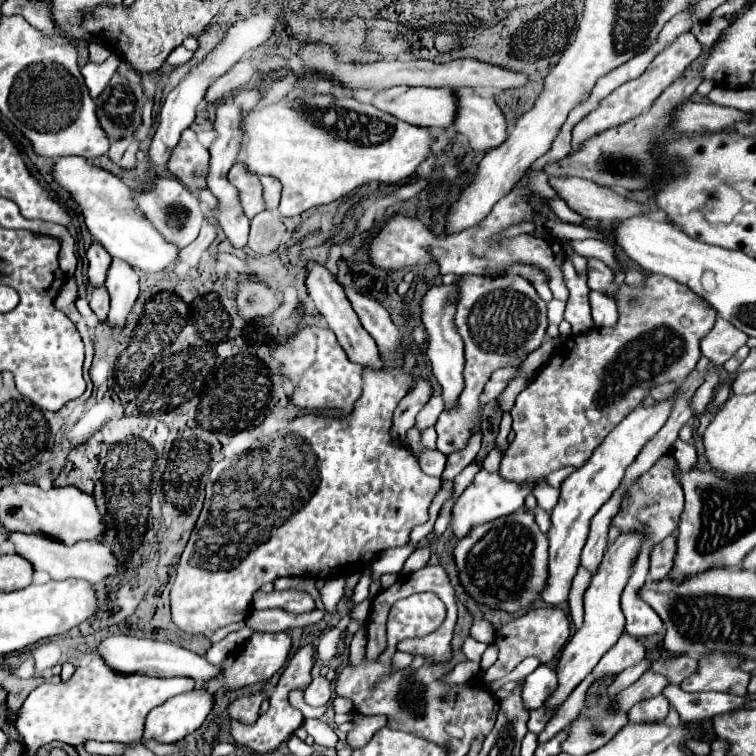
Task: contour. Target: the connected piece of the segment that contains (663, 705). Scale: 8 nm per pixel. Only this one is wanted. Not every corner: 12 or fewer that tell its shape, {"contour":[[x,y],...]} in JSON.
{"contour":[[660,694],[630,708],[628,720],[664,722],[670,708]]}

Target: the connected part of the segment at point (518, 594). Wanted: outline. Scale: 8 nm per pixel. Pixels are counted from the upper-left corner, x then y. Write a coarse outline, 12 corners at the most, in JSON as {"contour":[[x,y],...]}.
{"contour":[[530,512],[474,528],[452,552],[466,594],[518,612],[548,580]]}

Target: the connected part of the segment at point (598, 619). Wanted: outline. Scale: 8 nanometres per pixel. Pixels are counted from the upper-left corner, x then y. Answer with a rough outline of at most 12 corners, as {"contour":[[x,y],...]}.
{"contour":[[644,532],[606,548],[584,624],[558,660],[560,706],[622,636],[620,594]]}

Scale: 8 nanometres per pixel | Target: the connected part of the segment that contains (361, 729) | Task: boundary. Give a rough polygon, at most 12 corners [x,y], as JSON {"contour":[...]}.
{"contour":[[356,714],[348,734],[352,748],[364,746],[388,724],[386,716]]}

